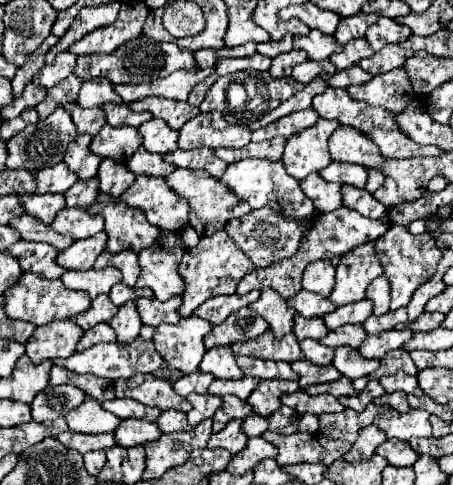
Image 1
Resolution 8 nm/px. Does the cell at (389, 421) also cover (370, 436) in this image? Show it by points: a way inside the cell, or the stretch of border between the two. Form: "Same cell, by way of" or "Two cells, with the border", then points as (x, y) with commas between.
Two cells, with the border (373, 424), (377, 425), (377, 427), (381, 429), (381, 431), (384, 431), (385, 435), (387, 435), (388, 438)

